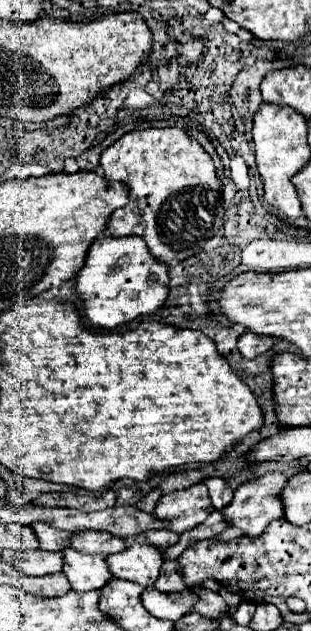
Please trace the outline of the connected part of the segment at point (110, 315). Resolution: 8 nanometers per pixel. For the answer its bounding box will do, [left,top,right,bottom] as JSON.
[75,235,169,331]

